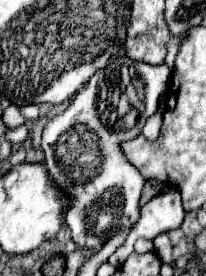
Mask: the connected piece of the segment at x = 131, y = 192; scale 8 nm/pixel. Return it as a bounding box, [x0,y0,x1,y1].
[41,55,173,249]

